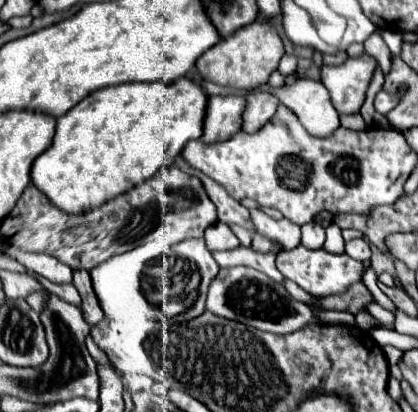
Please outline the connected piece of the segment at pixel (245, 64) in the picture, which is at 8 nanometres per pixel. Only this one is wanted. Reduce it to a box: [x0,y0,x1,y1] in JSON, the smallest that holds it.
[196,21,284,91]

